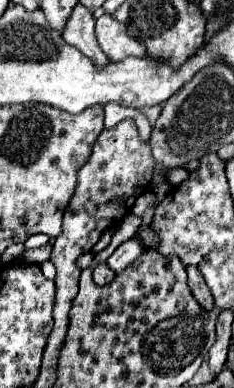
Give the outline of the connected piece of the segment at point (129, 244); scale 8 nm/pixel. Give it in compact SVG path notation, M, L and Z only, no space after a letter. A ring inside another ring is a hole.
M135 238L125 240L107 260L107 266L115 272L121 274L133 260L137 260L143 254L143 248L139 246L139 242L135 242Z

